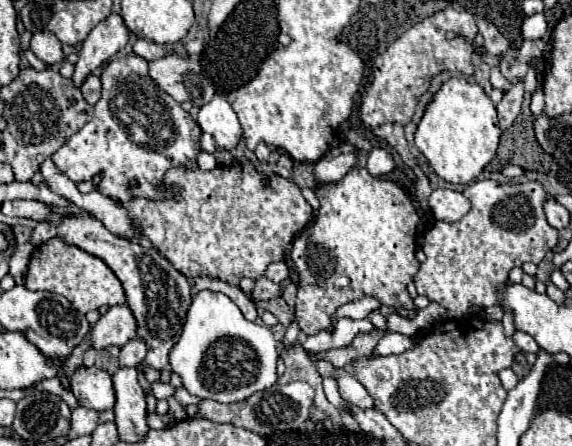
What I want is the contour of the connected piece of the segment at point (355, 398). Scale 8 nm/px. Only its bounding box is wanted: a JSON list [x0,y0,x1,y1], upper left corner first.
[314,361,374,407]

